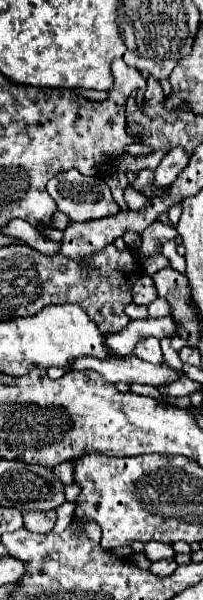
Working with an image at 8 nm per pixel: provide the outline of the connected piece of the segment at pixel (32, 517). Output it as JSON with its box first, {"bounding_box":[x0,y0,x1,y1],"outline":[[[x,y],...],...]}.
{"bounding_box":[22,510,56,534],"outline":[[[28,510],[22,514],[24,514],[24,526],[36,534],[48,534],[48,532],[52,532],[52,528],[56,524],[56,512],[54,510],[48,510],[48,512]]]}

